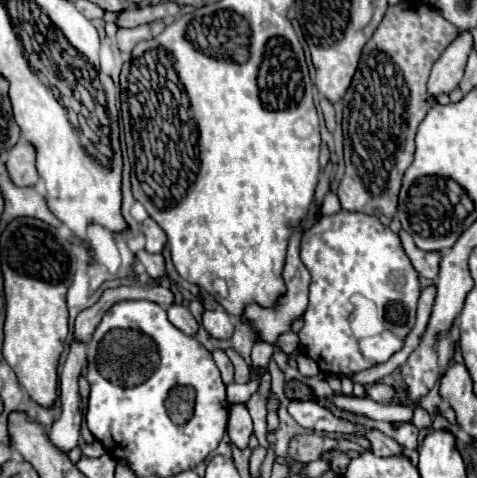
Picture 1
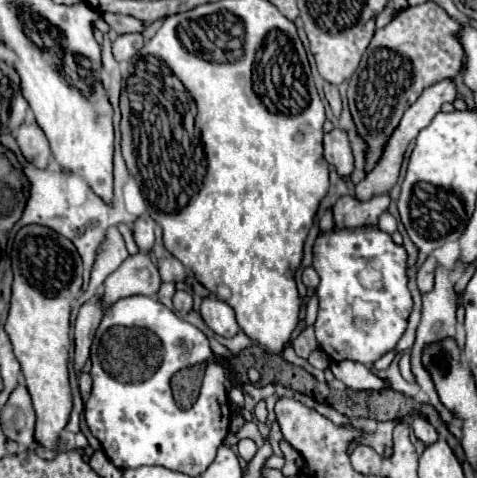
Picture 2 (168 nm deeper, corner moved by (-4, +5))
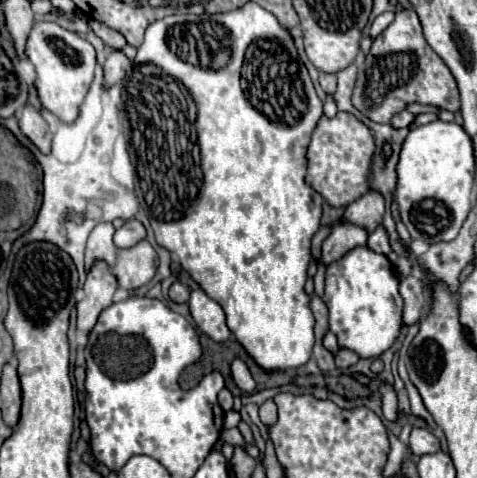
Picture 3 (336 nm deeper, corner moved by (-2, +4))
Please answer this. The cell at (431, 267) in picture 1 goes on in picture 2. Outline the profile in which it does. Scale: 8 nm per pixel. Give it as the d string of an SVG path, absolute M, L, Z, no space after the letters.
M428 257L428 259L420 265L416 279L418 279L418 289L420 289L422 293L426 293L426 291L430 291L430 289L432 289L432 285L434 285L436 265L438 265L438 261L436 261L434 257Z

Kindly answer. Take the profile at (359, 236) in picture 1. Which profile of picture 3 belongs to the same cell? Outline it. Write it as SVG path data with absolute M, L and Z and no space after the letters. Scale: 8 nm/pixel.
M360 246L340 262L330 264L322 300L328 306L330 330L336 334L340 348L354 350L360 358L376 358L396 342L402 328L402 300L398 294L398 278L384 254Z

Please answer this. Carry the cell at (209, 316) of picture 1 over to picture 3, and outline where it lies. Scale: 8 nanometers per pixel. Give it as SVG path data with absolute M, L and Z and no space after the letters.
M192 290L190 300L190 314L196 326L216 342L224 342L230 336L226 326L226 314L218 302L214 302L204 290Z

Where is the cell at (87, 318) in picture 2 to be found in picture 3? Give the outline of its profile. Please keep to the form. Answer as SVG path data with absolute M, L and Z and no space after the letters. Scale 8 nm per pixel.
M96 260L84 282L86 296L84 296L84 300L80 300L76 304L80 330L92 330L100 312L114 302L112 296L114 296L116 288L118 288L118 282L116 282L116 276L112 274L110 266L104 260Z

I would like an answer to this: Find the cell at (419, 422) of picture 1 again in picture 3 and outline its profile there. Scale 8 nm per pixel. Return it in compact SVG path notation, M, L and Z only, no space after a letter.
M412 428L412 434L410 434L410 450L416 456L438 452L440 450L440 440L432 432L428 432L426 428Z

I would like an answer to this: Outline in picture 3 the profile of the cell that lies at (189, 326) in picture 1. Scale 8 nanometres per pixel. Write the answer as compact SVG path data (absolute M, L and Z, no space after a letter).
M174 282L172 286L170 286L170 290L168 290L168 296L170 296L170 300L174 300L174 302L188 302L188 296L190 296L190 288L188 286L184 286L184 284L180 284L180 282Z

